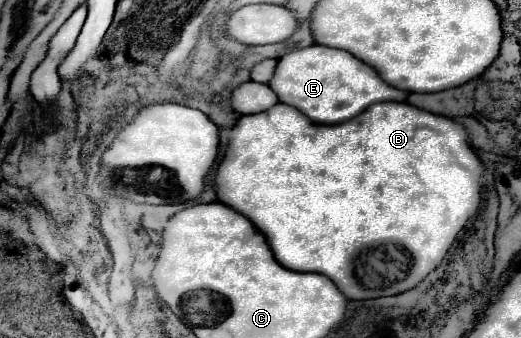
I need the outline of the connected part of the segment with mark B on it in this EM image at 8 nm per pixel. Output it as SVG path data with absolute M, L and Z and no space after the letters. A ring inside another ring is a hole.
M397 101L375 103L371 105L371 109L365 109L359 117L353 117L351 121L339 123L339 125L313 123L307 115L299 113L299 109L277 103L273 109L267 109L263 113L243 115L239 123L233 127L233 135L229 139L225 159L221 161L219 171L217 171L215 191L221 203L233 207L235 211L243 213L255 223L255 227L267 237L275 253L275 259L281 265L293 271L323 273L331 277L337 283L337 287L351 299L373 299L373 297L383 297L383 295L399 295L399 293L413 289L445 259L457 235L479 215L479 209L483 205L483 183L481 183L483 173L485 173L483 161L479 159L473 145L469 143L469 133L461 123L443 115L423 111L409 103L397 103ZM381 245L395 245L395 253L385 247L381 249Z

